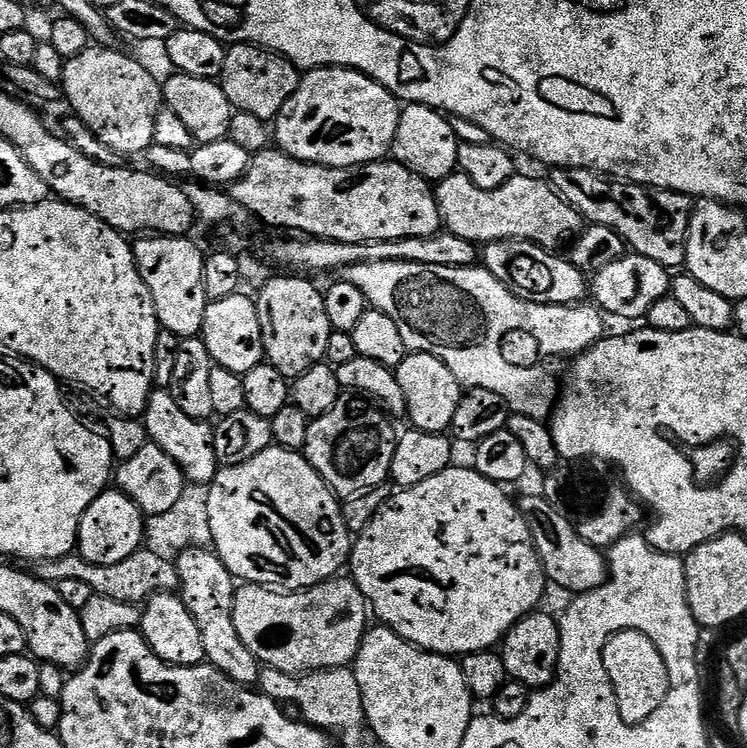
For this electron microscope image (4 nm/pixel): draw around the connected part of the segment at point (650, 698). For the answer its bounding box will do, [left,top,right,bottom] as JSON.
[604,630,670,726]

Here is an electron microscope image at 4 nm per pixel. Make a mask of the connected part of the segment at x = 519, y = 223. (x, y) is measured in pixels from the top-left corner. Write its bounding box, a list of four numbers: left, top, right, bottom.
[434,174,586,250]

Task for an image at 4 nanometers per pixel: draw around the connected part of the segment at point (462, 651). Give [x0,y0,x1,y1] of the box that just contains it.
[350,466,546,658]

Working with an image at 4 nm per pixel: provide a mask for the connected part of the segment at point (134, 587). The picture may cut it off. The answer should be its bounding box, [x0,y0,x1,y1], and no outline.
[34,550,180,606]

